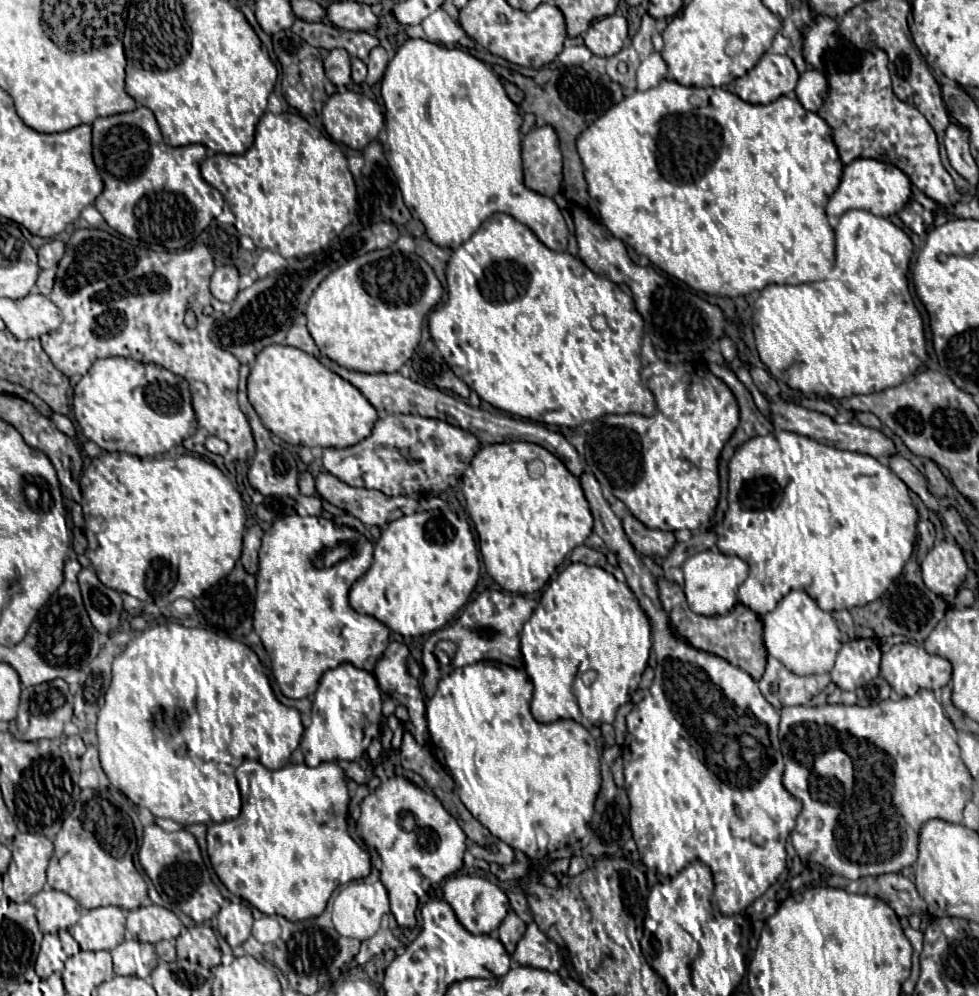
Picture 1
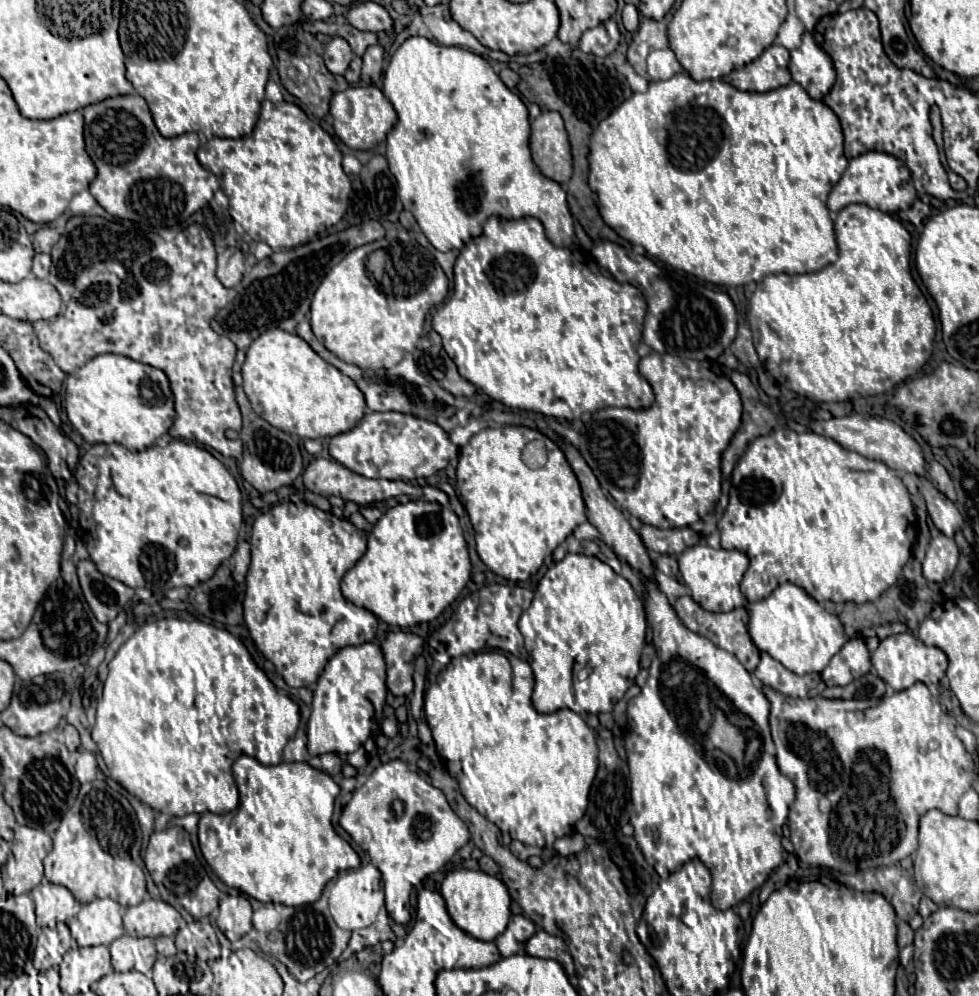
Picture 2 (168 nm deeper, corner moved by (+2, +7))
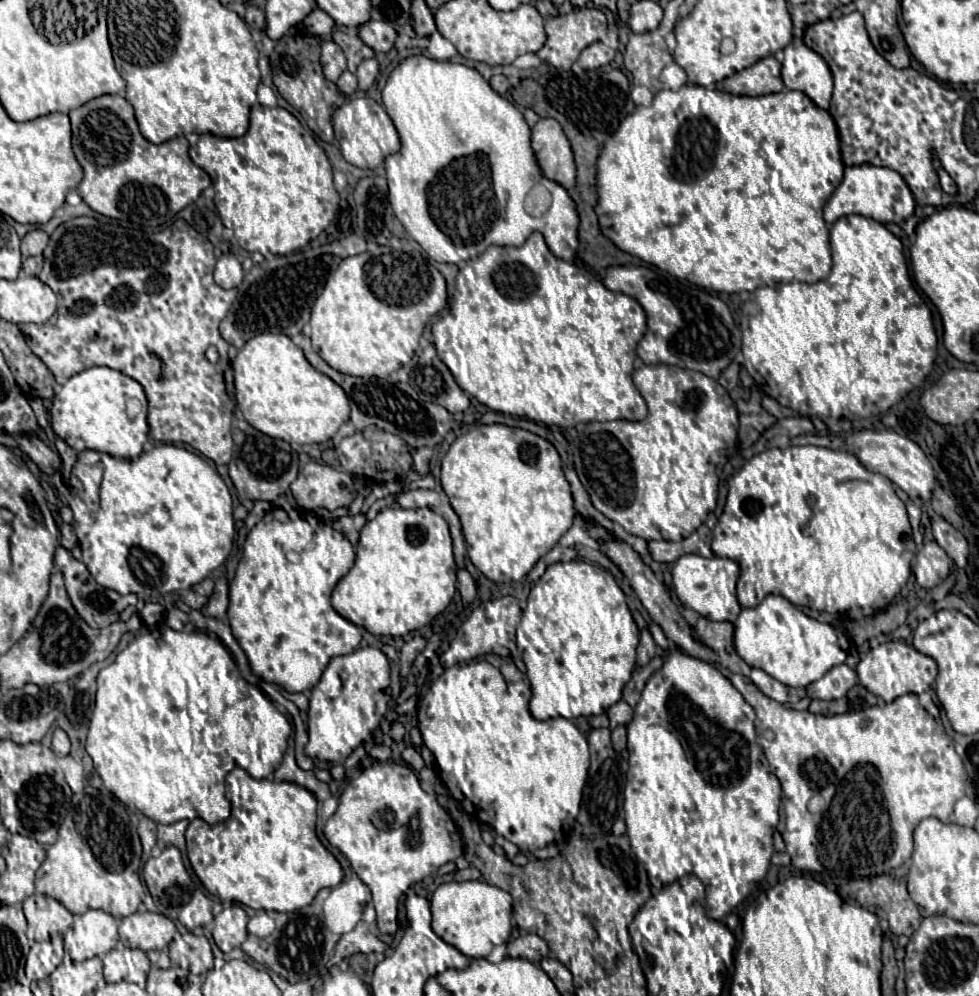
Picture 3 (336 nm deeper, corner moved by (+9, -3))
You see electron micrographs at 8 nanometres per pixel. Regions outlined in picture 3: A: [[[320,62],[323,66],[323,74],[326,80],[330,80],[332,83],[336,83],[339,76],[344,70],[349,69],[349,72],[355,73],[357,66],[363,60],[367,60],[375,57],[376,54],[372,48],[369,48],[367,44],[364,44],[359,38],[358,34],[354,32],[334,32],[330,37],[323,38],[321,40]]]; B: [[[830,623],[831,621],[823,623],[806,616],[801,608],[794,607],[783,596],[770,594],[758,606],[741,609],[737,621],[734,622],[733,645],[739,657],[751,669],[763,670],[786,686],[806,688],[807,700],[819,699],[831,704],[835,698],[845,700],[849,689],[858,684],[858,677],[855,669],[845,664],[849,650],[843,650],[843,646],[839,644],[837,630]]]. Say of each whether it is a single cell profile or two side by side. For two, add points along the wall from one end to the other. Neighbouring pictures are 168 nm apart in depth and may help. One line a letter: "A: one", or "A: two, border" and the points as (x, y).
A: two, border (330, 36), (344, 55), (347, 68)
B: two, border (844, 663), (833, 665), (819, 679), (809, 683), (806, 687)

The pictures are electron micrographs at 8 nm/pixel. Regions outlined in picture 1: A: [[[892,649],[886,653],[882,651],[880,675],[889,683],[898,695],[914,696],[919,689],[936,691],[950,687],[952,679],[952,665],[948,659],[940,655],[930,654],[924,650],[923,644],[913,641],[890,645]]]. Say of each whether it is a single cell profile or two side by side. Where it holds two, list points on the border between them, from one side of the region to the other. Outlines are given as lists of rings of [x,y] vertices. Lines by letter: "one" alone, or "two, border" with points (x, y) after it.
A: one

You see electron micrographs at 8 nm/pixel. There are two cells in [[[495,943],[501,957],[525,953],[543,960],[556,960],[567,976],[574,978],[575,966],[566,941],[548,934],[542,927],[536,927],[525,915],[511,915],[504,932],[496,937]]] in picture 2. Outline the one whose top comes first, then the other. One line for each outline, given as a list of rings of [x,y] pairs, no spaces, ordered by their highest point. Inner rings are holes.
[[[511,915],[504,932],[495,939],[501,957],[525,953],[523,947],[526,939],[534,935],[536,930],[535,923],[532,923],[531,919],[525,915]]]
[[[537,927],[534,935],[526,939],[523,949],[525,954],[529,956],[535,956],[535,958],[542,958],[543,960],[556,960],[562,965],[567,976],[574,978],[573,958],[563,938],[548,934],[542,927]]]

